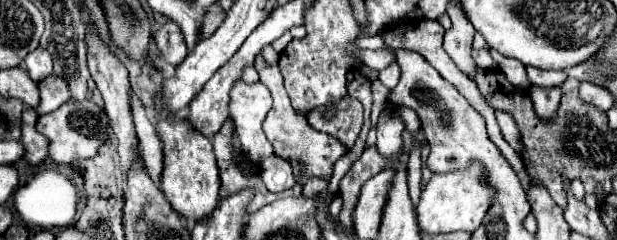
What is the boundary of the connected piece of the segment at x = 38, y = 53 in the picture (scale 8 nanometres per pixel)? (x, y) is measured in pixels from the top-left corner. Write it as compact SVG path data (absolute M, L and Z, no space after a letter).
M38 47L36 51L26 55L24 67L28 69L30 77L34 77L34 81L42 81L52 75L52 55L46 49Z

